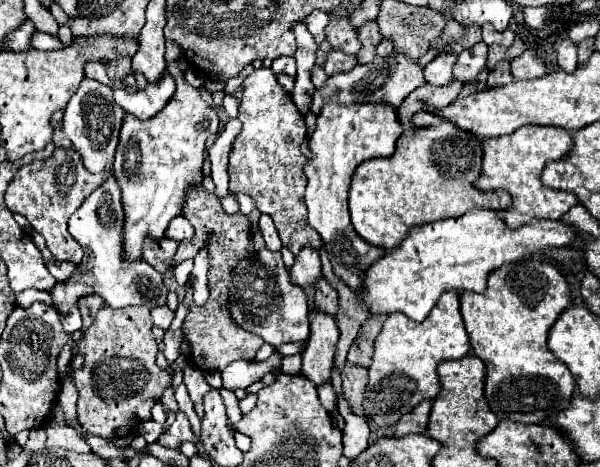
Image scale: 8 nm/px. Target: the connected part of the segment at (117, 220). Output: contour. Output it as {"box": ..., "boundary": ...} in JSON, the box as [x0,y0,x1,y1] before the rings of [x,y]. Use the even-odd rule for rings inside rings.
{"box":[49,177,167,333],"boundary":[[[107,177],[105,183],[95,189],[81,207],[71,215],[69,219],[69,233],[81,241],[85,257],[79,265],[77,273],[71,277],[71,281],[57,283],[49,293],[53,297],[53,307],[61,315],[63,329],[67,333],[79,329],[79,309],[77,301],[85,295],[99,295],[105,299],[109,307],[131,307],[131,305],[143,305],[143,307],[159,307],[167,301],[167,289],[163,285],[161,273],[157,273],[147,261],[139,259],[131,265],[123,265],[123,237],[119,237],[123,229],[123,205],[121,205],[121,193],[115,185],[113,177]]]}

